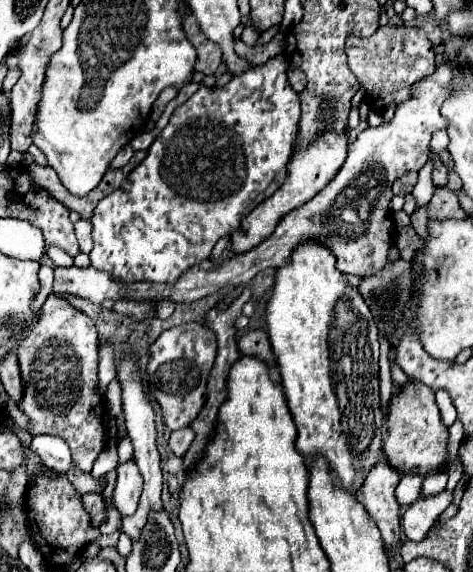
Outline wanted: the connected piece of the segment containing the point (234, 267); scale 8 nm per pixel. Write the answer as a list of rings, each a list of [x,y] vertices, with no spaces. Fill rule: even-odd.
[[[442,63],[442,67],[436,69],[436,73],[424,81],[420,81],[414,91],[412,91],[412,99],[404,101],[398,105],[396,113],[394,113],[394,119],[386,125],[378,125],[378,127],[368,127],[366,131],[362,131],[358,135],[358,139],[348,147],[348,157],[342,165],[342,169],[336,173],[336,177],[318,193],[314,195],[306,205],[290,211],[276,227],[276,231],[264,239],[258,247],[254,247],[252,251],[248,253],[242,253],[242,255],[236,255],[232,259],[222,259],[222,261],[202,261],[200,265],[192,265],[192,269],[186,269],[182,275],[180,275],[180,281],[174,281],[172,285],[148,285],[148,281],[136,281],[136,285],[124,285],[116,279],[112,279],[112,275],[88,265],[88,267],[76,267],[76,265],[70,265],[70,267],[54,267],[54,291],[56,293],[70,293],[70,295],[76,295],[76,297],[82,297],[82,299],[88,299],[90,303],[94,305],[100,305],[102,301],[106,299],[112,299],[112,301],[118,301],[118,299],[130,299],[130,301],[154,301],[152,297],[156,297],[158,301],[174,301],[174,303],[192,303],[192,301],[198,301],[222,287],[238,287],[242,283],[248,283],[258,271],[266,269],[266,267],[282,267],[288,263],[288,257],[292,253],[292,249],[300,243],[300,241],[306,241],[310,237],[314,237],[316,241],[322,241],[326,247],[332,249],[332,253],[336,255],[338,263],[336,267],[342,271],[342,273],[348,273],[348,275],[356,275],[356,277],[370,277],[374,275],[376,271],[380,271],[386,263],[388,263],[388,249],[392,247],[392,241],[394,241],[394,221],[390,219],[390,213],[388,213],[388,203],[390,203],[390,197],[392,197],[392,183],[396,179],[400,179],[402,175],[408,173],[408,171],[420,171],[424,167],[424,163],[428,161],[428,145],[430,145],[430,139],[432,139],[432,133],[436,129],[446,129],[446,119],[440,115],[440,107],[442,103],[446,101],[448,93],[452,91],[452,73],[448,69],[446,63]]]

